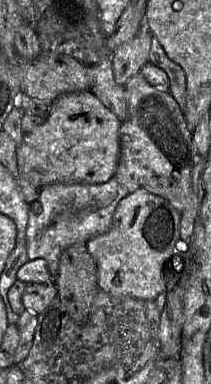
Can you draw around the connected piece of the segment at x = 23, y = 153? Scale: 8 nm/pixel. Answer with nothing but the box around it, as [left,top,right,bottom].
[17,90,121,186]

